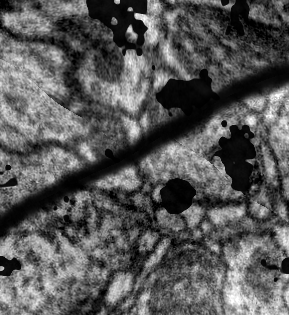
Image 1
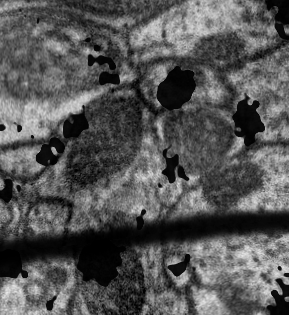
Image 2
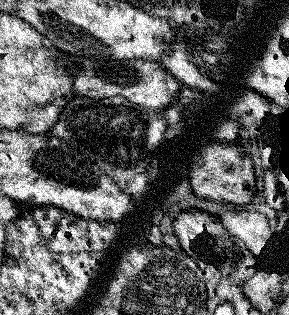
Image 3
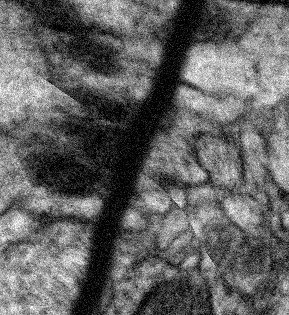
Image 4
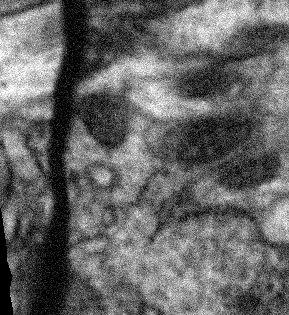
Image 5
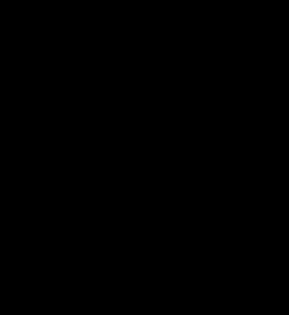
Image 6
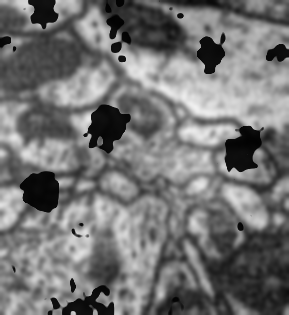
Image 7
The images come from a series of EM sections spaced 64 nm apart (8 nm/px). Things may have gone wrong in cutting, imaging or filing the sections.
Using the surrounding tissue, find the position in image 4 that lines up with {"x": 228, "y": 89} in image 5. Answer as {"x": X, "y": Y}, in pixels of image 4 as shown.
{"x": 64, "y": 60}

